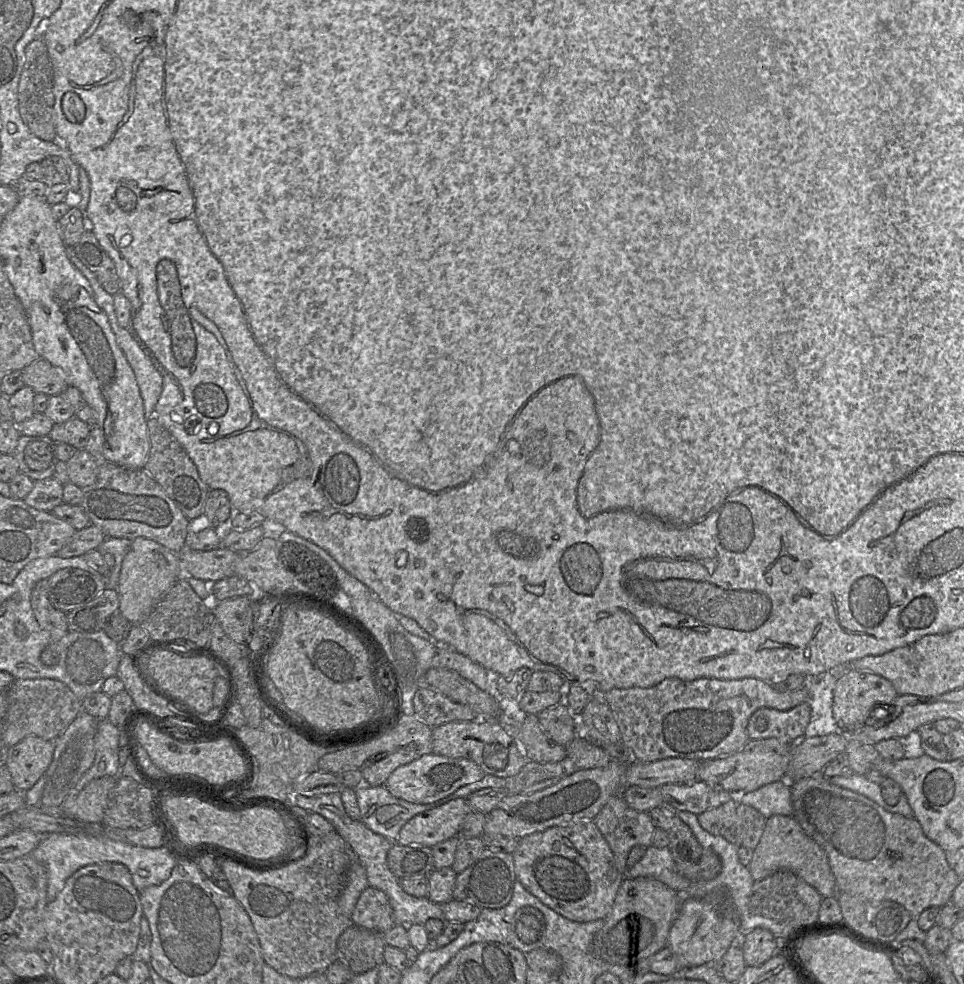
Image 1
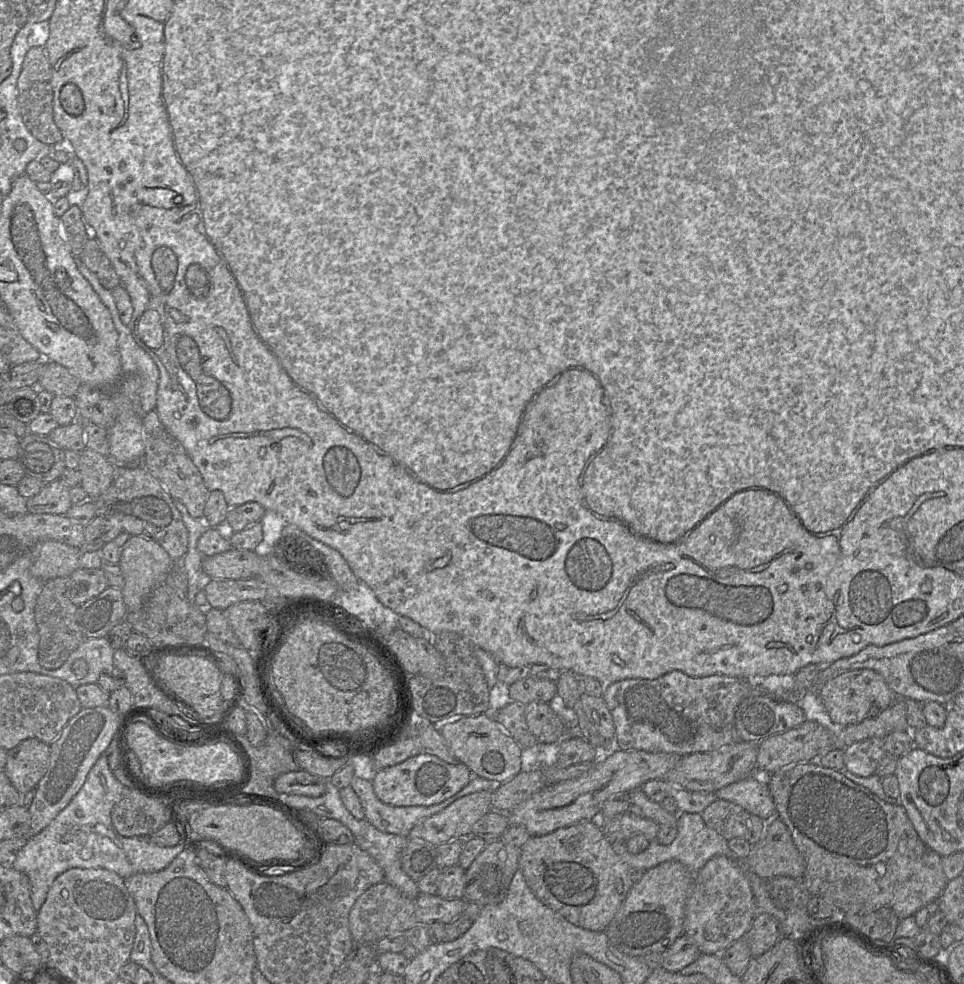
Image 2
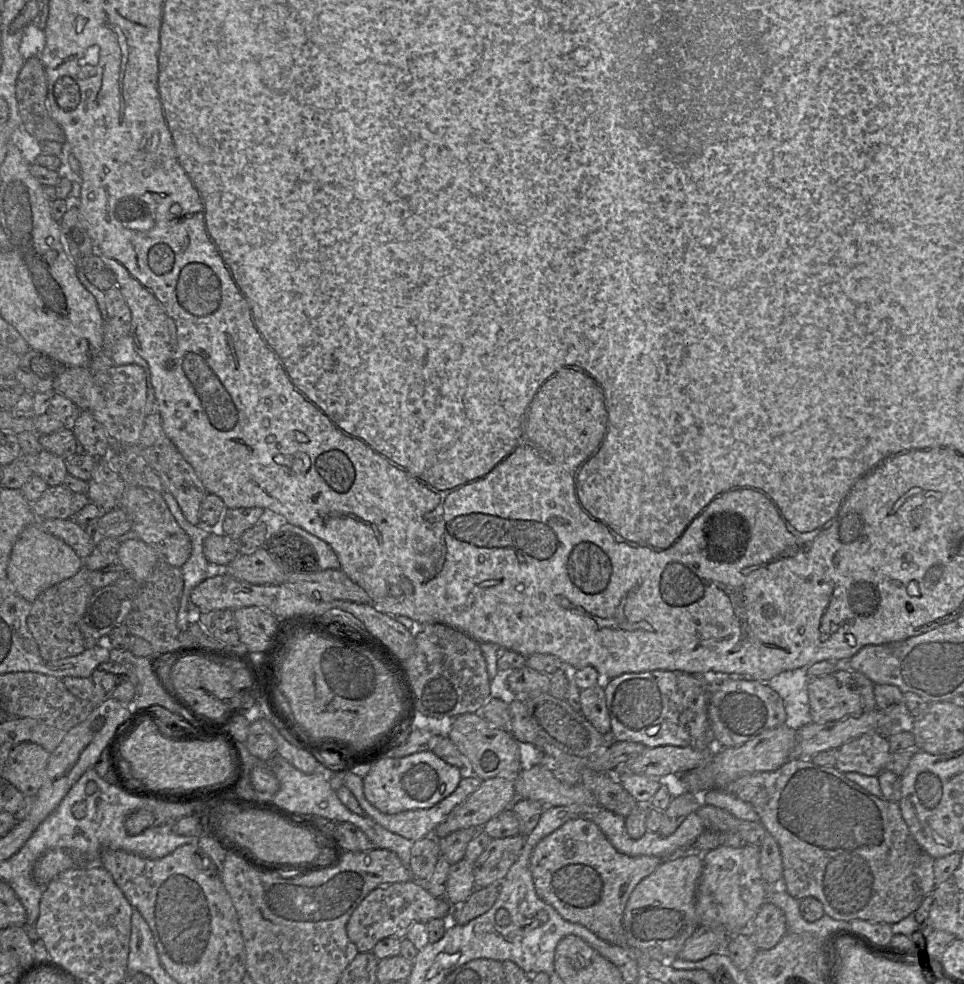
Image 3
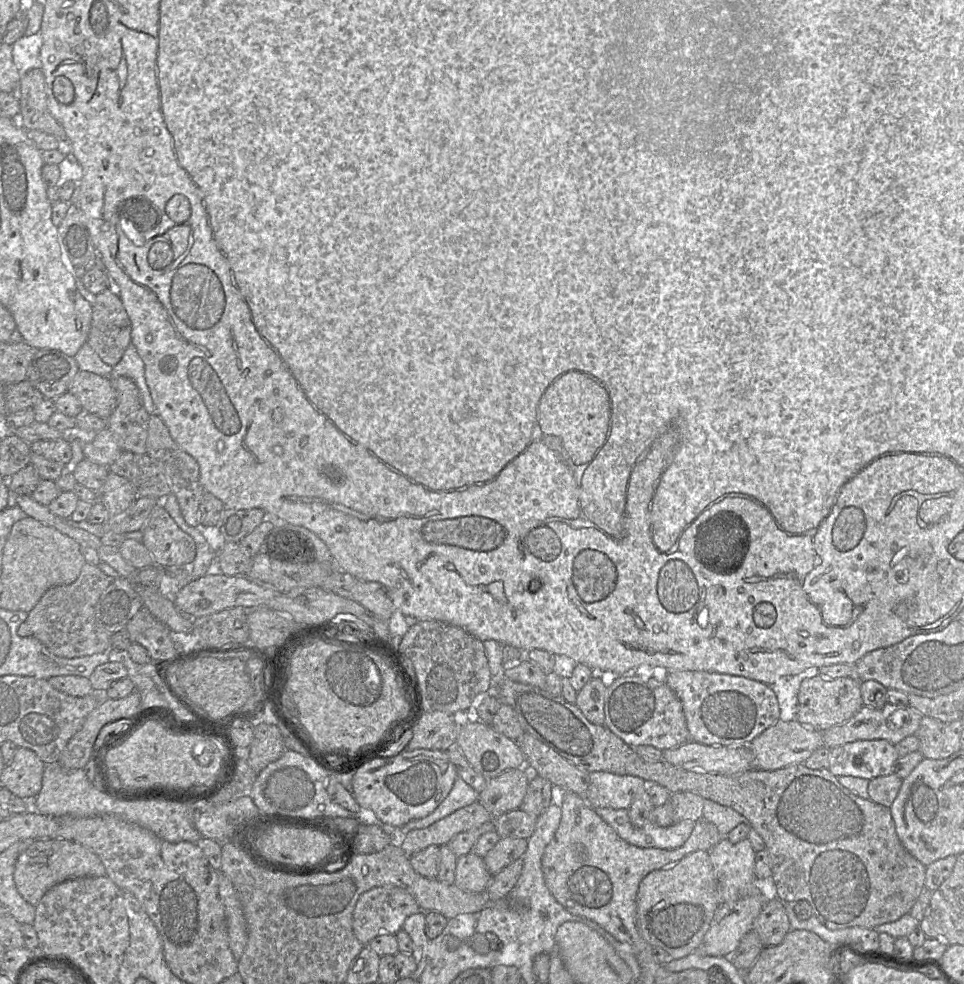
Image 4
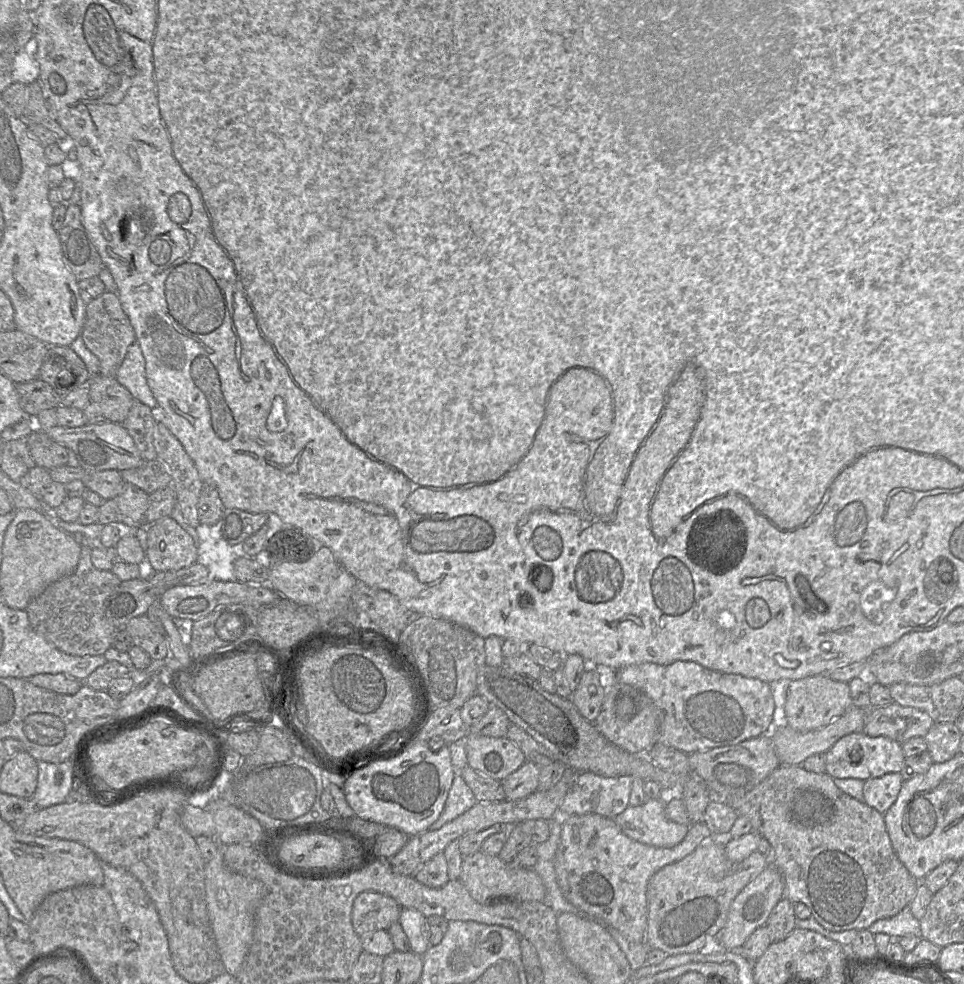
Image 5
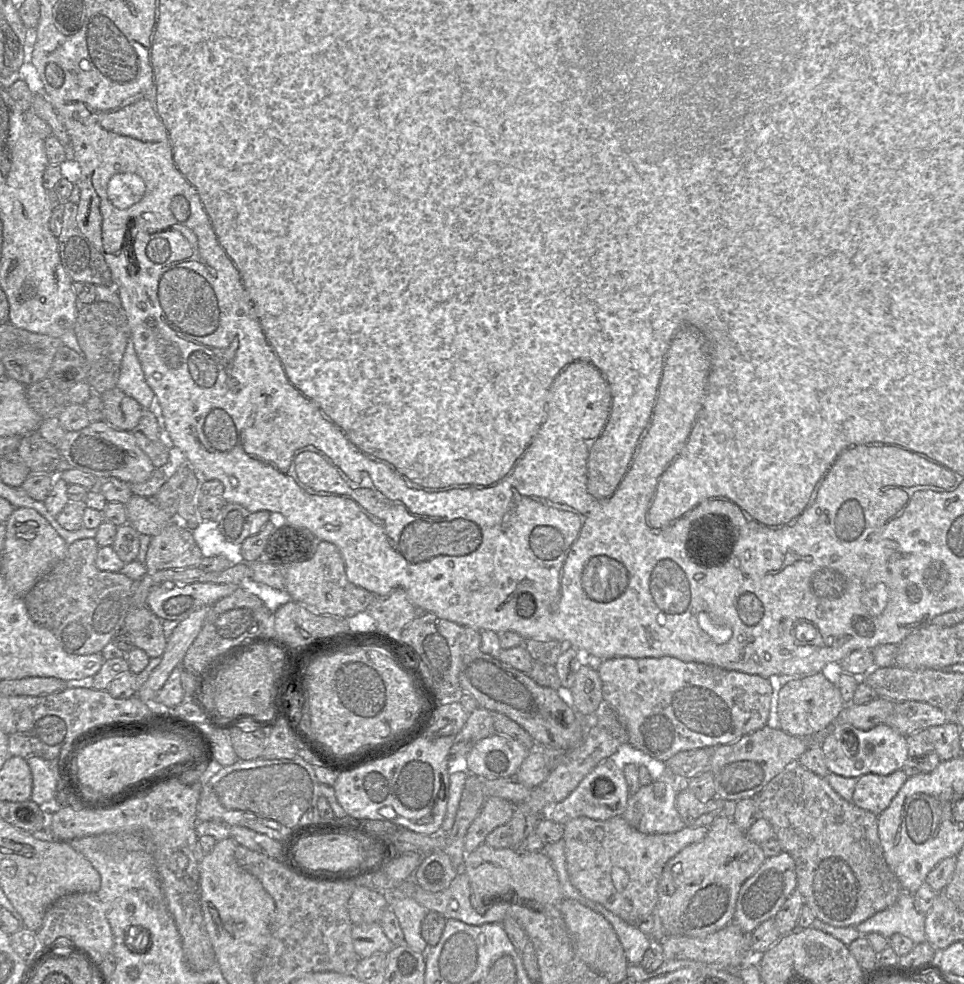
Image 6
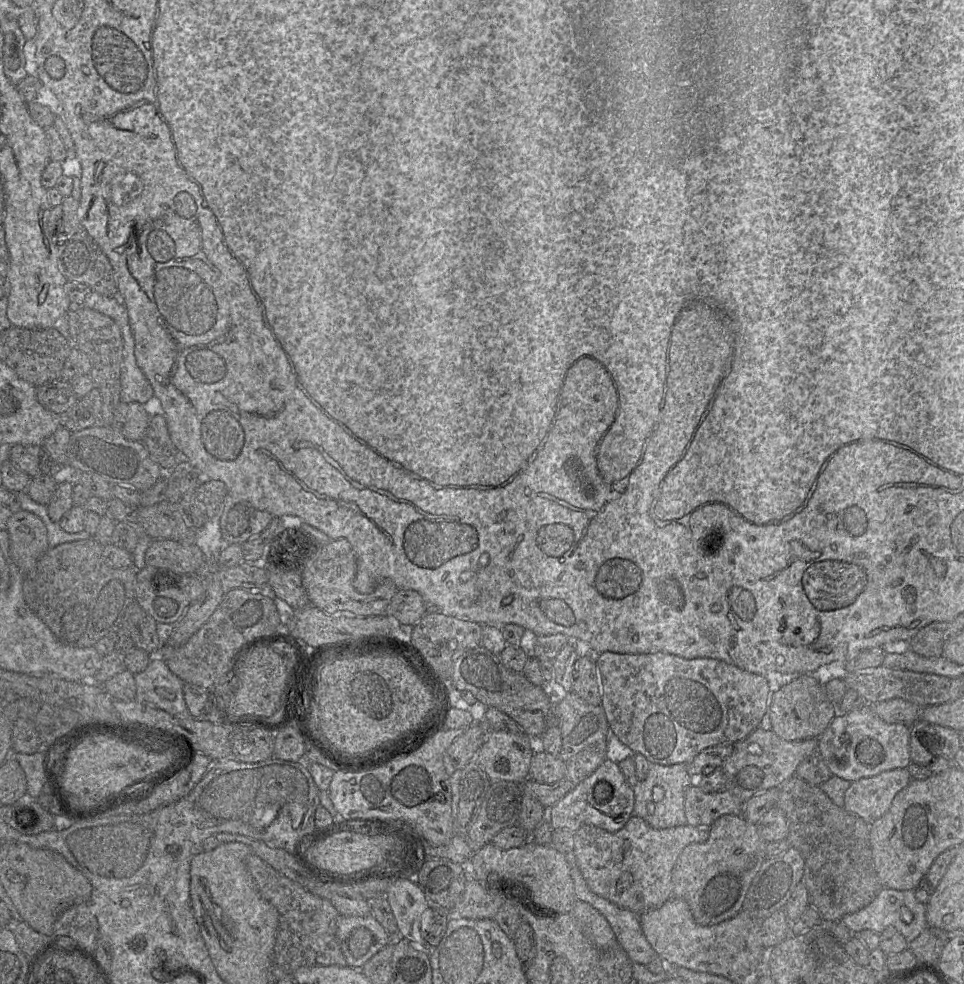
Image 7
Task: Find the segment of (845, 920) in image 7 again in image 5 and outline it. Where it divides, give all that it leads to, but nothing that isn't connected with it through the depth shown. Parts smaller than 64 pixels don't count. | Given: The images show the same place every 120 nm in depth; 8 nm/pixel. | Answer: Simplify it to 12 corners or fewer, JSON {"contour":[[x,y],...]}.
{"contour":[[910,904],[892,917],[875,921],[867,930],[892,939],[921,937],[920,920]]}

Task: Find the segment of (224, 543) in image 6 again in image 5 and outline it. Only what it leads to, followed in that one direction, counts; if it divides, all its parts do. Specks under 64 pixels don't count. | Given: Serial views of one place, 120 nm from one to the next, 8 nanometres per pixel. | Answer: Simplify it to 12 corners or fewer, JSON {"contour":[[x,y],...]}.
{"contour":[[200,523],[197,562],[209,580],[238,581],[242,555],[220,537],[217,524]]}

